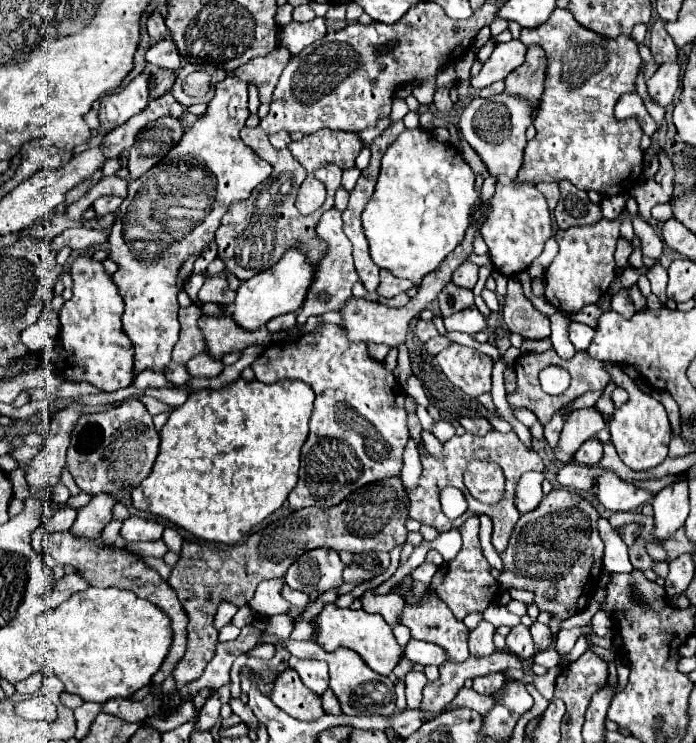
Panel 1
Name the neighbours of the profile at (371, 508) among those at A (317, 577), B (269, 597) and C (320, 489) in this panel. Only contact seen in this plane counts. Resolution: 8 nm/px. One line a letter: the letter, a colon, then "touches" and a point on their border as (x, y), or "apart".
A: touches (306, 552)
B: touches (259, 583)
C: touches (346, 496)

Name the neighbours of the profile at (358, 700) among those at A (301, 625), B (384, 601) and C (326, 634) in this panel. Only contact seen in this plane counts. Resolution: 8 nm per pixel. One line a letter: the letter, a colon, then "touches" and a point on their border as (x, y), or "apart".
A: touches (299, 640)
B: apart
C: touches (354, 651)

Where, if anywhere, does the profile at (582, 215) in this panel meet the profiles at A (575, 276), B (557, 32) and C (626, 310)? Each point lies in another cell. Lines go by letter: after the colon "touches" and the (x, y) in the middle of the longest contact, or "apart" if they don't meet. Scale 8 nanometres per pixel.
A: touches (581, 226)
B: touches (573, 184)
C: apart

